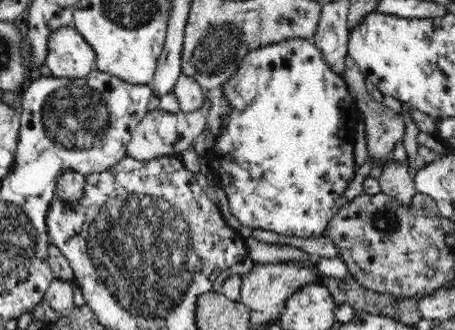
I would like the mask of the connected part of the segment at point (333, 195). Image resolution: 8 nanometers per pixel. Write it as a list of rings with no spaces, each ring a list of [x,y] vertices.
[[[295,38],[288,39],[279,43],[267,44],[265,47],[259,46],[250,51],[239,64],[236,72],[231,79],[219,91],[230,99],[232,110],[230,116],[226,119],[226,128],[216,139],[214,148],[209,150],[207,159],[209,159],[208,173],[212,174],[217,182],[223,186],[223,191],[227,194],[229,206],[233,216],[243,224],[252,228],[253,231],[261,229],[284,236],[295,236],[301,238],[319,237],[324,234],[329,221],[337,214],[344,202],[344,192],[356,175],[356,167],[353,156],[354,129],[359,121],[359,109],[343,77],[335,74],[331,66],[325,62],[321,56],[321,50],[310,40]]]

